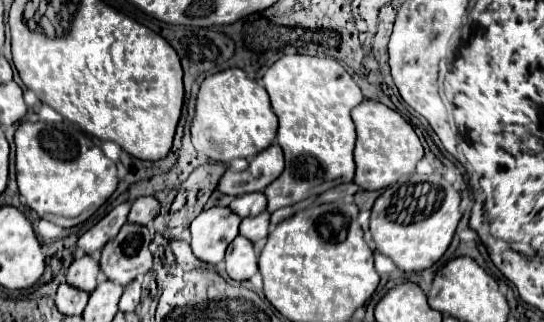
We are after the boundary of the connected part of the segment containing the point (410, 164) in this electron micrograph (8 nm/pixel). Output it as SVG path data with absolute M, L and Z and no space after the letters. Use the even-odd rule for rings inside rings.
M364 100L352 110L352 120L356 126L356 176L354 182L362 190L380 190L392 186L400 176L414 172L418 160L424 156L424 148L414 132L414 128L396 112L376 100Z

